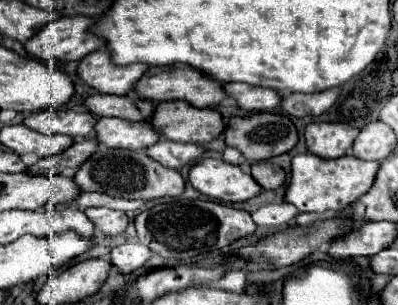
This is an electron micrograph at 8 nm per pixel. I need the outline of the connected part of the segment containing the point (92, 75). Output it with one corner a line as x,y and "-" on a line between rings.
101,48
91,52
79,62
79,76
91,88
101,94
129,94
133,92
137,80
149,70
147,64
129,64
117,66
113,64
109,50

